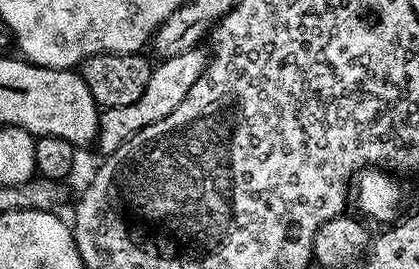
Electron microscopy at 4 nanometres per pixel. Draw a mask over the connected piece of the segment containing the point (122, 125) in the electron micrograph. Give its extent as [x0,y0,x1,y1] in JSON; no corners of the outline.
[98,49,206,155]

